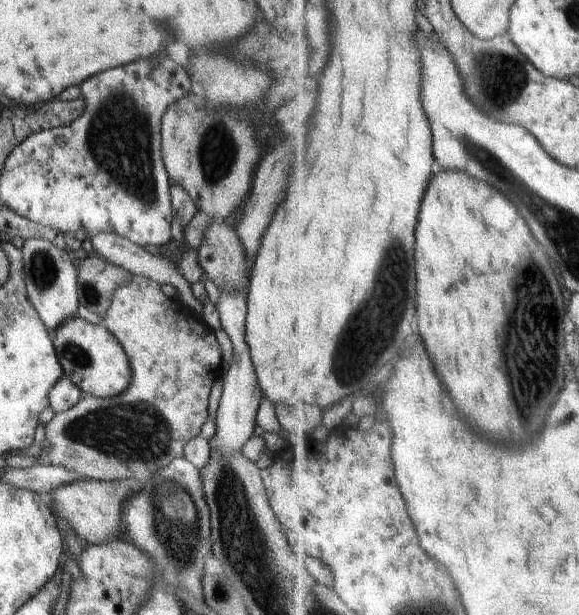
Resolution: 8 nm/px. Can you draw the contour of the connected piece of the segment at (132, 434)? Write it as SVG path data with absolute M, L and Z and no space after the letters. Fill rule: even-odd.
M133 276L127 284L116 288L106 317L102 320L102 326L119 341L119 344L125 351L131 367L132 381L128 384L125 392L114 397L99 398L88 395L70 409L55 413L54 418L44 426L45 440L49 443L49 447L42 448L42 453L36 457L37 463L38 465L55 465L60 468L66 468L90 480L115 482L116 480L129 480L130 478L134 478L143 484L151 477L154 477L155 473L170 465L176 458L182 458L184 446L193 437L199 435L201 425L204 425L204 422L208 421L208 397L210 397L212 383L224 375L227 366L222 358L222 347L216 341L212 328L203 321L195 306L186 306L177 298L169 298L161 292L161 287L157 283L142 276Z

